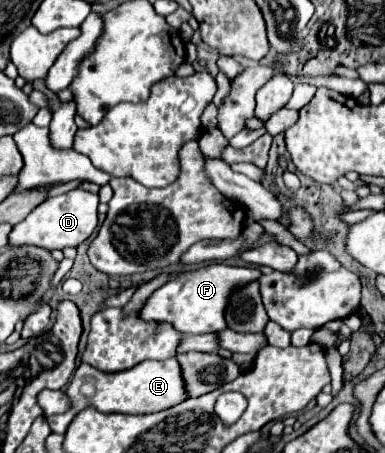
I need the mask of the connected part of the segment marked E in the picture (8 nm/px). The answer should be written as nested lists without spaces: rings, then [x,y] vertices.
[[[168,358],[164,362],[148,360],[146,364],[138,364],[136,368],[130,368],[128,372],[118,372],[116,376],[108,376],[106,372],[100,372],[88,364],[80,364],[78,370],[74,372],[72,382],[68,384],[66,394],[72,402],[72,408],[64,414],[46,418],[52,432],[56,432],[56,434],[66,434],[74,416],[90,404],[96,406],[100,412],[106,412],[106,414],[108,412],[150,414],[150,412],[160,412],[160,410],[172,408],[172,406],[176,406],[188,398],[184,378],[182,378],[182,368],[180,368],[176,358]]]

